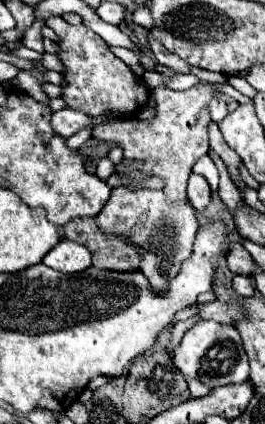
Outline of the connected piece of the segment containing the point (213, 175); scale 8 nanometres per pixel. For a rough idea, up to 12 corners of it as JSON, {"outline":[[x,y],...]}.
{"outline":[[207,154],[193,164],[191,172],[203,176],[212,192],[218,190],[219,172]]}

